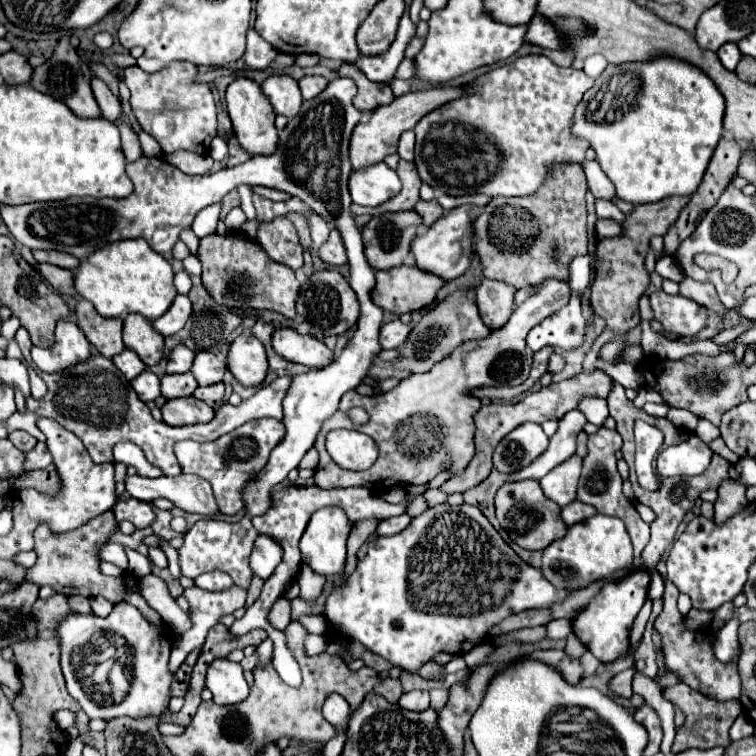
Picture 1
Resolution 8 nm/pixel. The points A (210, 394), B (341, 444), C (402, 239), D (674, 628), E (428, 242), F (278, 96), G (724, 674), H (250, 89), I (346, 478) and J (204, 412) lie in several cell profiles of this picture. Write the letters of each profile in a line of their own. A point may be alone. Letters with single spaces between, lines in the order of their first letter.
A
B
C
D G
E
F
H
I
J

